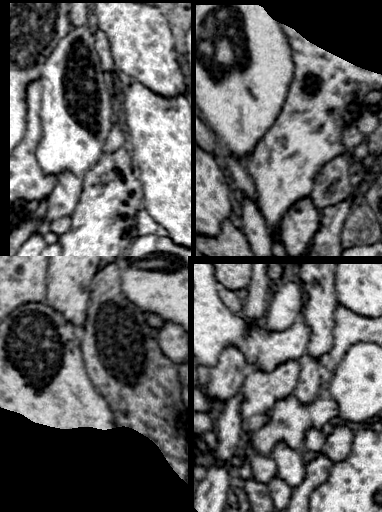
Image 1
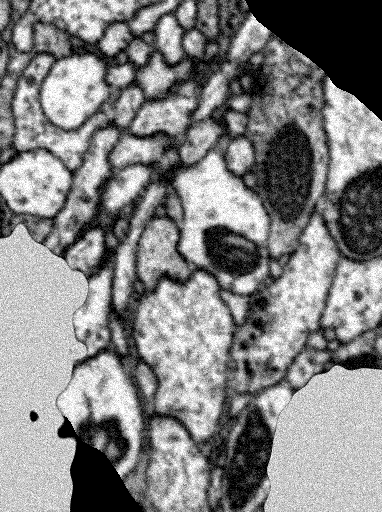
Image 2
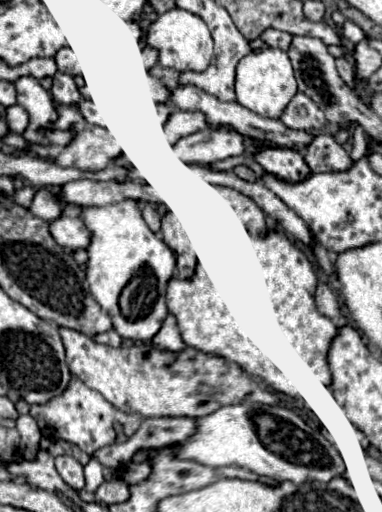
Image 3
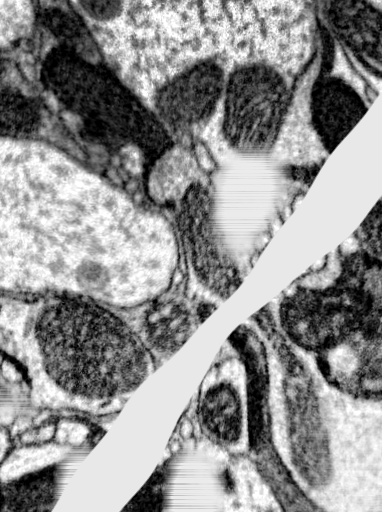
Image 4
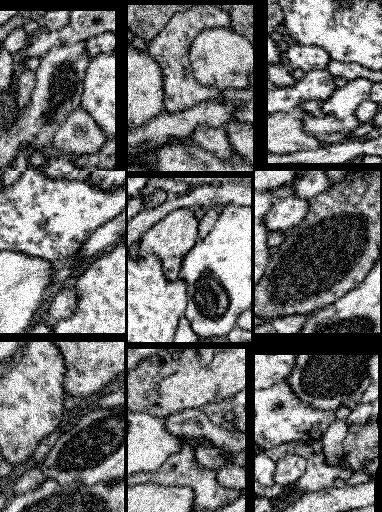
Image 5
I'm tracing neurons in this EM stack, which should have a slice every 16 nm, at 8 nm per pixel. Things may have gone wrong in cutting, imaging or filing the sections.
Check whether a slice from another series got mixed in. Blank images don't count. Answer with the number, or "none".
4

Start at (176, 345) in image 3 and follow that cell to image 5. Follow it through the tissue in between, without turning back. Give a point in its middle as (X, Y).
(185, 337)

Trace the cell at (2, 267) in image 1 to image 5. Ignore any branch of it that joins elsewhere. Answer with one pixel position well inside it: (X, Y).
(270, 417)

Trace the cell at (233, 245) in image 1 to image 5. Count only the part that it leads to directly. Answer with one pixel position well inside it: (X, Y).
(172, 240)

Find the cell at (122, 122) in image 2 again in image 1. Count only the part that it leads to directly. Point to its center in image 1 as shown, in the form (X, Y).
(305, 391)

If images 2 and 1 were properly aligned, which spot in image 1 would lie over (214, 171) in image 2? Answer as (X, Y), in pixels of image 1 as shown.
(202, 342)

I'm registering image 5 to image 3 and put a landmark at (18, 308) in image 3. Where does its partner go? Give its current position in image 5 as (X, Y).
(356, 293)

